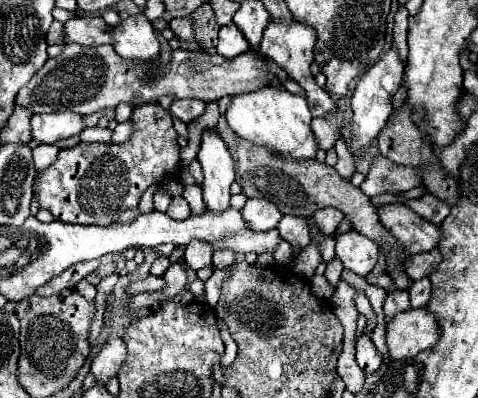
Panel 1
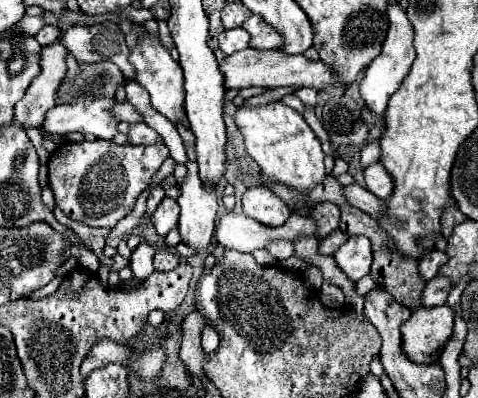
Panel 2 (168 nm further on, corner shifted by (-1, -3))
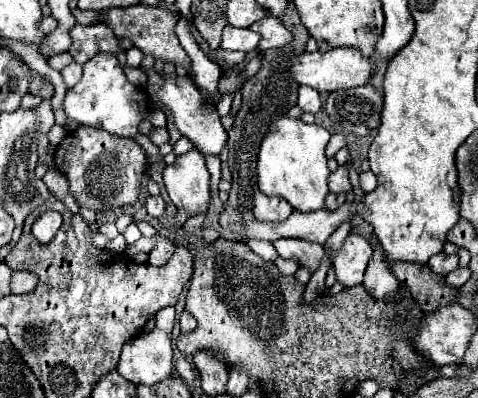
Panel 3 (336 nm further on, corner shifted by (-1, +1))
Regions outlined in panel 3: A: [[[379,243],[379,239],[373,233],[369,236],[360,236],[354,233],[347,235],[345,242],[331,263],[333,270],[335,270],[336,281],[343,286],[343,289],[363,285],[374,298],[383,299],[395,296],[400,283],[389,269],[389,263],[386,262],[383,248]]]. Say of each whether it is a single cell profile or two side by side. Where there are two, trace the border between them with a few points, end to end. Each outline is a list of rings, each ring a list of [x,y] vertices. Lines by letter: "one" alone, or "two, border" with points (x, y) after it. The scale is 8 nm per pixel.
A: two, border (369, 236), (368, 241), (372, 253), (364, 270), (362, 284)

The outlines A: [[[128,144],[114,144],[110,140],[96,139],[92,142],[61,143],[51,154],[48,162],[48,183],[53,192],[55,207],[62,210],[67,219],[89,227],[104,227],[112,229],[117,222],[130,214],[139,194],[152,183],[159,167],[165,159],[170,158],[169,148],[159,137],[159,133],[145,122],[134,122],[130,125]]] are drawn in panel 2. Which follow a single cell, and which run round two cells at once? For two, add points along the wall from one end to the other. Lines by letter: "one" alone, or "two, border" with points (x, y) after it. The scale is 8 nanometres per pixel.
A: two, border (160, 139), (147, 144), (129, 143)

